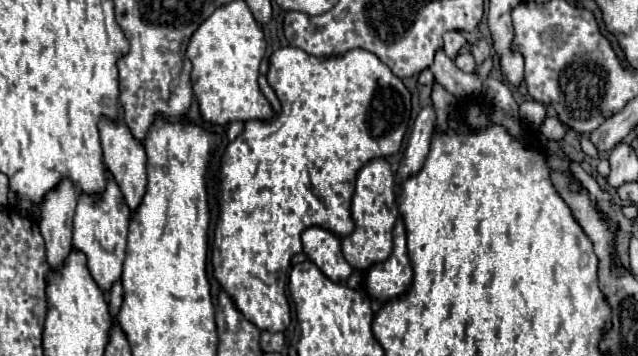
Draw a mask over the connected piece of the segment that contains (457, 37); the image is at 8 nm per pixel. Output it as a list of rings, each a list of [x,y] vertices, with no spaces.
[[[447,31],[447,33],[443,35],[443,51],[445,51],[451,59],[457,57],[459,45],[465,45],[465,43],[467,43],[467,41],[465,41],[465,37],[463,37],[459,31]]]

